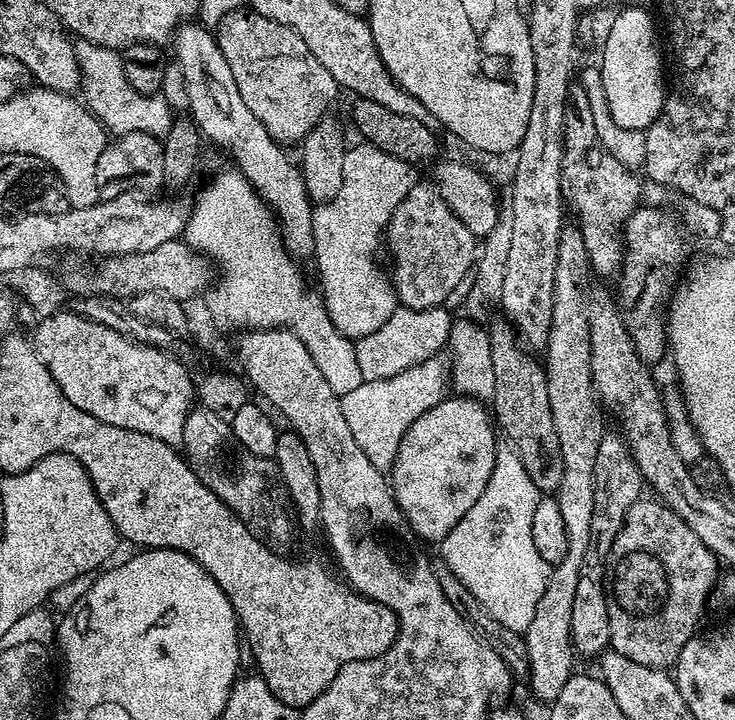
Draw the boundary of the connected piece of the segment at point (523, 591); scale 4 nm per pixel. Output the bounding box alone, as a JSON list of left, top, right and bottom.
[438,443,550,633]

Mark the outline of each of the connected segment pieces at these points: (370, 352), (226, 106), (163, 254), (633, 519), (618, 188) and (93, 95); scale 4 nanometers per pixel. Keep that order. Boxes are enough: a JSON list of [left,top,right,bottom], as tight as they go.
[[355,306,453,381],[174,22,314,258],[62,239,213,302],[608,498,718,669],[562,82,642,277],[75,39,174,138]]

